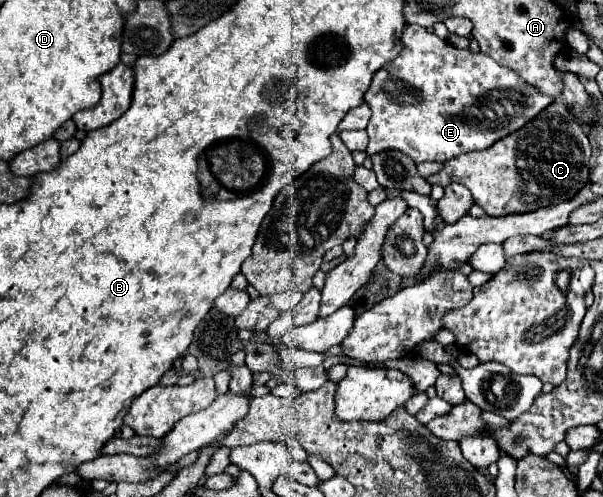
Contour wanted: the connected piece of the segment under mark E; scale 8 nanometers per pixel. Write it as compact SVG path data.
M408 24L402 34L402 52L374 74L372 84L364 94L364 102L372 110L366 128L370 138L366 152L368 156L372 156L376 152L392 148L408 154L414 162L446 162L464 152L484 150L500 138L520 130L552 100L554 98L536 92L512 70L502 68L486 54L472 54L470 50L460 50L450 42L438 38L434 32L416 24Z

